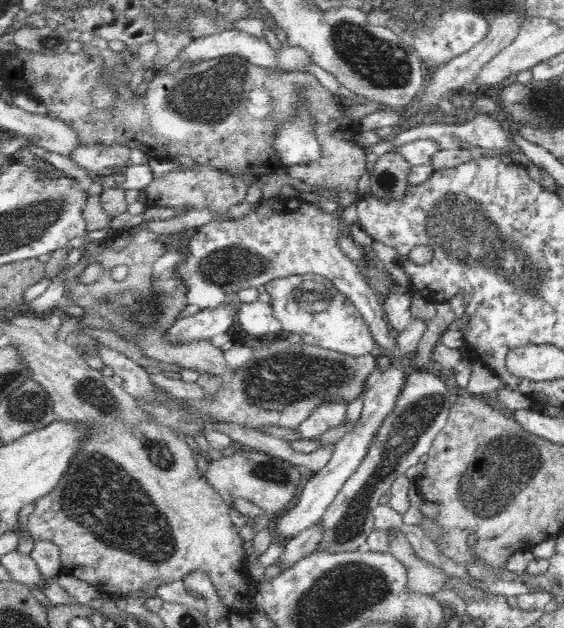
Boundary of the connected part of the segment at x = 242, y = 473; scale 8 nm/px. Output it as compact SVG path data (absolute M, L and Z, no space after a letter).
M239 447L231 456L211 458L207 468L201 475L211 486L215 487L215 490L223 497L223 500L226 500L229 504L239 497L247 499L255 506L262 508L265 514L272 519L279 516L293 504L301 485L304 483L302 480L303 474L299 472L299 468L296 465L292 465L281 458L244 447Z

